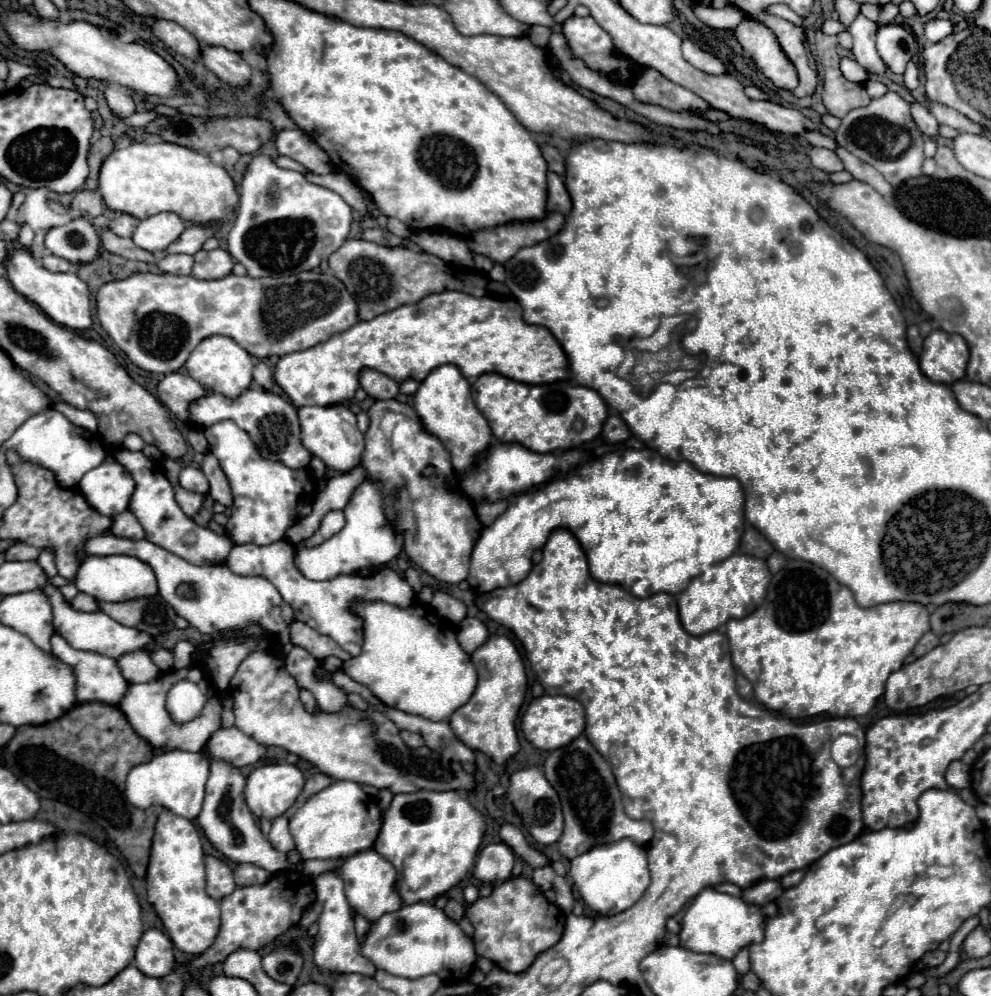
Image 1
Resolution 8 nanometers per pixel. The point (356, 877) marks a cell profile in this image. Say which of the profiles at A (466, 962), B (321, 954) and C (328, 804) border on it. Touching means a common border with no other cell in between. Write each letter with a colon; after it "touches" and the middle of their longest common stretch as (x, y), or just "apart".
A: touches (386, 912)
B: touches (344, 891)
C: touches (358, 851)

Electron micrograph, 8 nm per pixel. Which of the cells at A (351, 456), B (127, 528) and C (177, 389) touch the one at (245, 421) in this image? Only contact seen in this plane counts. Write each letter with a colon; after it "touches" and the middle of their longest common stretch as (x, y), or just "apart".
A: touches (300, 434)
B: apart
C: touches (191, 404)

